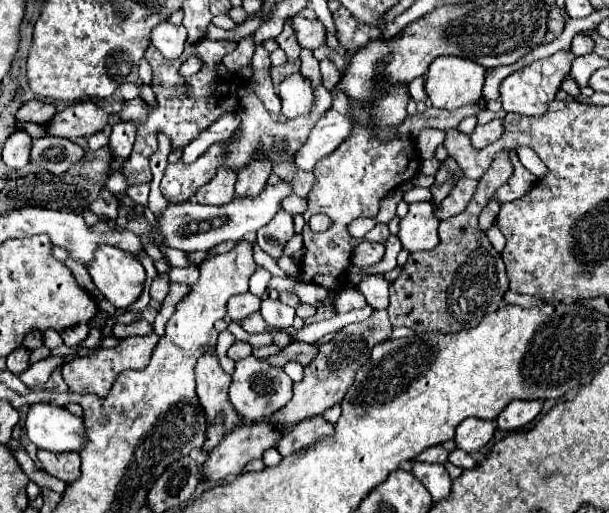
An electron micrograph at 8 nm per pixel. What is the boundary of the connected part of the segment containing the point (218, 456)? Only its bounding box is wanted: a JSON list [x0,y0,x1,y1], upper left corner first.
[199,423,283,481]

